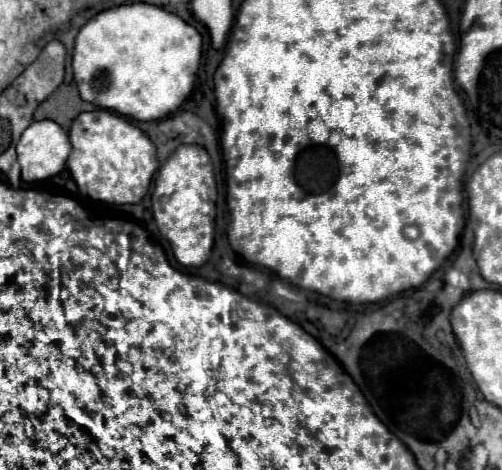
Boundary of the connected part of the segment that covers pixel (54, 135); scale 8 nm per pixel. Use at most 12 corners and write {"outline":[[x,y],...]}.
{"outline":[[34,121],[16,147],[26,183],[58,175],[66,131]]}

